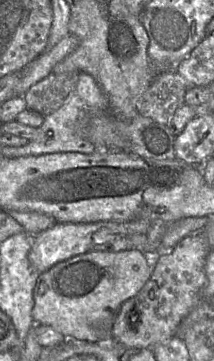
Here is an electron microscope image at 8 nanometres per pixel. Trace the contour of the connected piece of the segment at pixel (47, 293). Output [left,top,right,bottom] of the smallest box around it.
[32,249,152,343]

